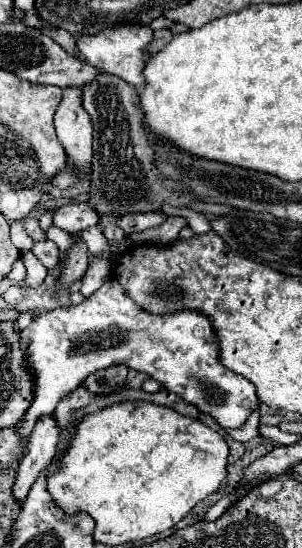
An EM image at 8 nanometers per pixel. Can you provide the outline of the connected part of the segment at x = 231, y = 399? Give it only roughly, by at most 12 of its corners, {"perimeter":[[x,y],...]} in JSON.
{"perimeter":[[117,280],[25,330],[35,422],[125,364],[237,430],[253,384],[199,312],[151,316]]}

